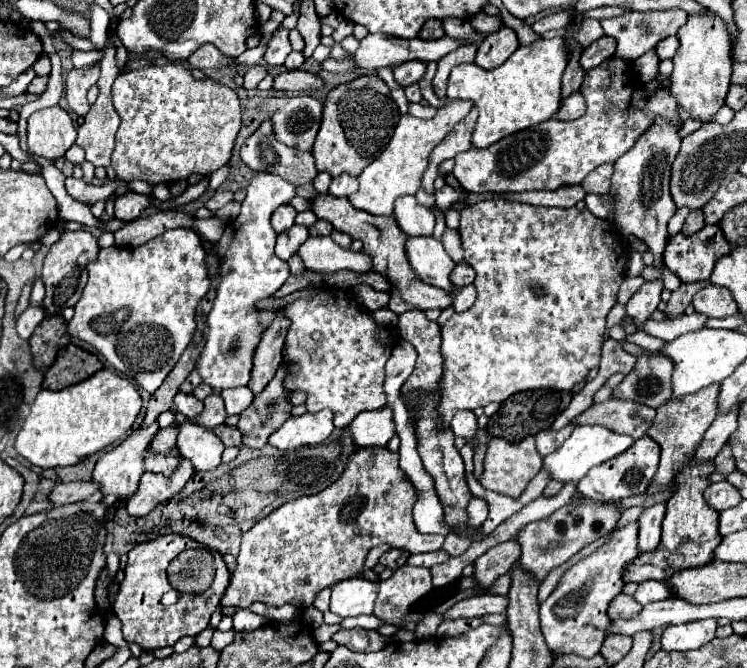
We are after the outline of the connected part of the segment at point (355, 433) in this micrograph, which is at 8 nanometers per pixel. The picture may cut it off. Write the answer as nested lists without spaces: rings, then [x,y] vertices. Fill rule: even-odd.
[[[390,407],[360,413],[346,429],[350,431],[352,441],[360,447],[386,447],[396,433]]]

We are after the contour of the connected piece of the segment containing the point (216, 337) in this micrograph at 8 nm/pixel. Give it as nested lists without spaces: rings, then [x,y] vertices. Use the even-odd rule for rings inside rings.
[[[258,173],[246,191],[248,195],[242,201],[240,215],[226,225],[222,239],[214,245],[220,259],[220,285],[212,311],[208,313],[208,339],[196,363],[202,381],[214,391],[248,385],[254,367],[254,347],[258,347],[262,337],[262,325],[258,323],[260,309],[256,303],[272,297],[290,277],[288,263],[274,253],[277,233],[270,218],[276,207],[296,197],[294,185],[278,175]]]

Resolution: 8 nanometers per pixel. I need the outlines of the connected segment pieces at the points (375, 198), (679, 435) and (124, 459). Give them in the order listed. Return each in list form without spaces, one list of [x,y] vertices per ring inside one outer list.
[[[448,101],[446,105],[438,107],[436,115],[432,119],[418,119],[412,115],[402,115],[394,135],[388,143],[388,147],[382,151],[382,155],[378,159],[374,159],[358,177],[360,181],[360,189],[348,197],[348,201],[362,209],[368,211],[372,215],[392,215],[394,211],[394,201],[402,195],[416,195],[416,191],[420,189],[420,181],[422,175],[428,167],[428,155],[430,151],[446,137],[446,133],[450,129],[454,129],[454,125],[458,121],[462,121],[470,109],[474,107],[474,103],[470,101]]]
[[[714,383],[702,391],[696,391],[694,395],[684,395],[682,399],[672,399],[656,409],[656,419],[654,419],[654,425],[648,429],[648,437],[652,437],[662,449],[660,467],[652,479],[652,483],[658,483],[658,487],[672,487],[678,471],[682,471],[682,467],[692,459],[706,429],[716,419],[718,389],[720,389],[720,385]]]
[[[154,421],[150,427],[140,427],[140,429],[134,429],[130,437],[126,437],[120,445],[116,445],[112,451],[106,451],[96,467],[94,467],[94,475],[92,479],[100,483],[100,491],[102,495],[118,495],[120,499],[128,499],[130,495],[136,493],[138,489],[138,481],[140,477],[144,475],[144,453],[154,437],[154,433],[158,433],[158,421]]]

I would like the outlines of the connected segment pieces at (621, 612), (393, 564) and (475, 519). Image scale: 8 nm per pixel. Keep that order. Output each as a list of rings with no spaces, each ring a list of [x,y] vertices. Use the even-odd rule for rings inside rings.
[[[620,593],[610,603],[608,617],[610,619],[634,619],[634,615],[638,615],[638,611],[642,611],[642,605],[634,597],[628,597],[628,595]]]
[[[390,549],[386,551],[382,557],[380,557],[380,563],[384,567],[390,567],[390,569],[398,569],[400,565],[404,565],[408,561],[410,553],[406,549]]]
[[[472,497],[468,503],[468,523],[466,529],[476,529],[480,527],[488,517],[488,503],[484,499]]]

